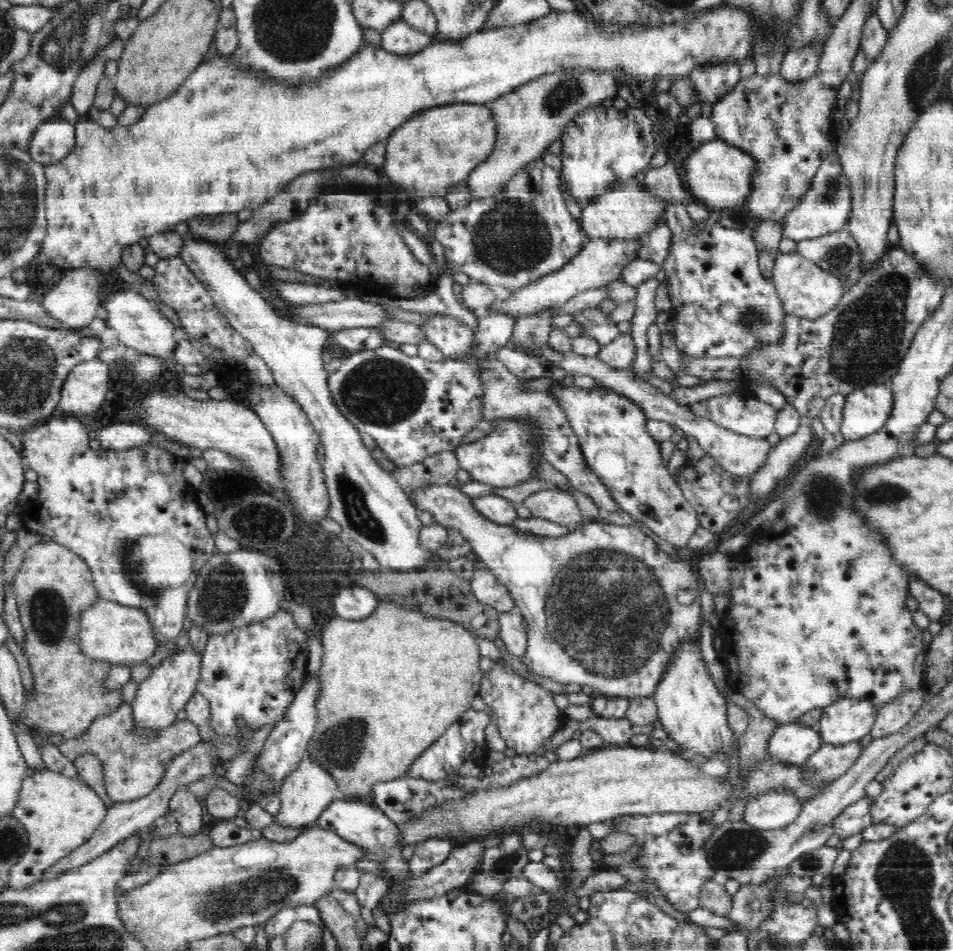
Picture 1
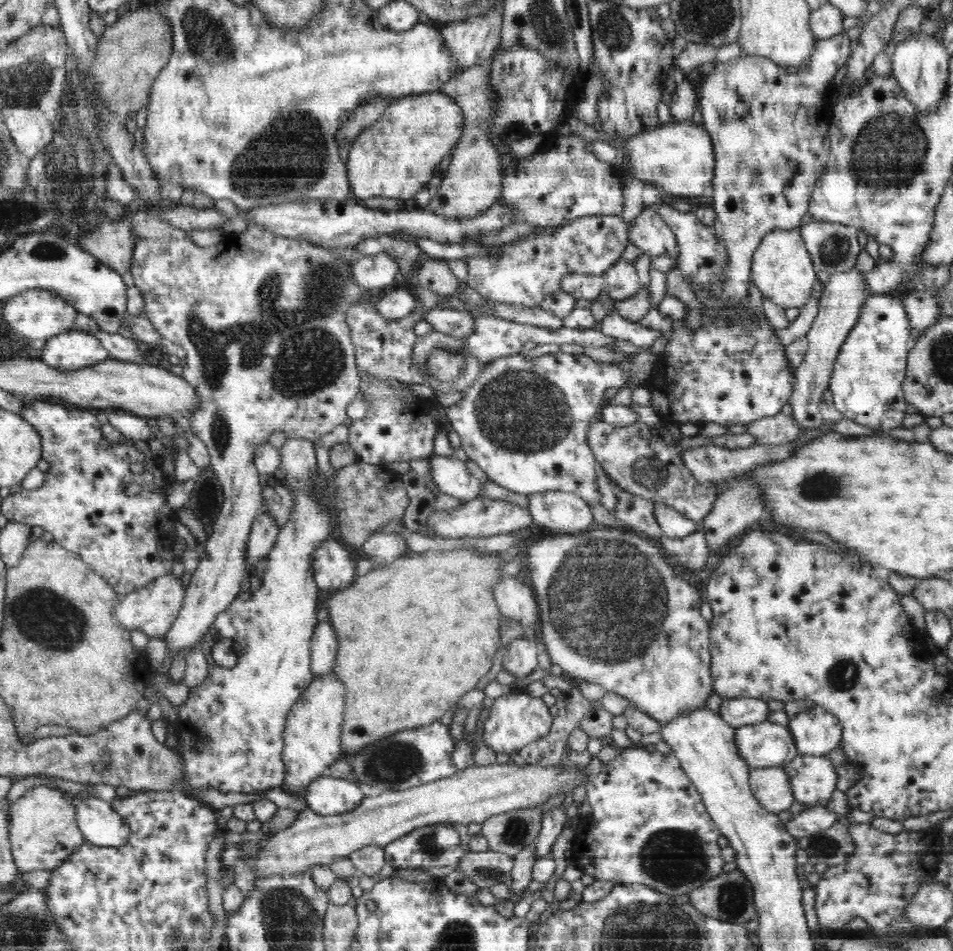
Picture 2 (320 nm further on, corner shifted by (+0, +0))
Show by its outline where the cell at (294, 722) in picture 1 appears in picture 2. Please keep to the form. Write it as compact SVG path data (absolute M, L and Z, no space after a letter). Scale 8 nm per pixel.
M331 620L317 623L311 639L311 672L314 678L322 678L334 673L334 664L338 653L338 638Z

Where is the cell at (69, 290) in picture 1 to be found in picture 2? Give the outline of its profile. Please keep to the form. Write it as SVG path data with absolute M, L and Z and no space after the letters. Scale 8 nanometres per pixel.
M32 289L18 293L9 298L2 310L7 328L30 341L45 340L74 328L76 314L78 311L64 298L51 290L44 289Z

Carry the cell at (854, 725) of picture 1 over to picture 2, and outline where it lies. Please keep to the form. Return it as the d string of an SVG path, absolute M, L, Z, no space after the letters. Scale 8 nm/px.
M820 705L791 716L787 726L794 736L799 754L827 755L839 748L844 734L841 719Z

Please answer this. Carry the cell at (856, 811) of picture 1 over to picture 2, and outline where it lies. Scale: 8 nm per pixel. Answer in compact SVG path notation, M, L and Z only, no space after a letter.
M810 807L801 811L784 824L784 828L796 840L829 829L839 818L826 807Z

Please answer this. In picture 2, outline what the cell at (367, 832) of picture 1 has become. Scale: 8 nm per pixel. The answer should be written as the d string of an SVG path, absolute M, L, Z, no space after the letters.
M324 774L310 784L301 797L316 814L330 816L353 811L364 800L364 792L352 780Z

